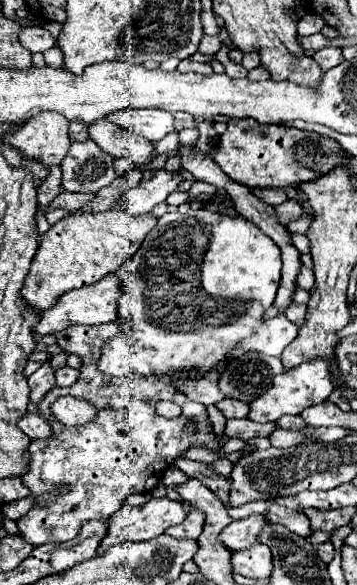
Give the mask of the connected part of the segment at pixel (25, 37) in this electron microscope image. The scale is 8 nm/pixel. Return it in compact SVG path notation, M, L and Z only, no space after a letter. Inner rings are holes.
M26 26L20 30L20 44L34 54L34 52L46 52L56 44L56 40L42 26Z

